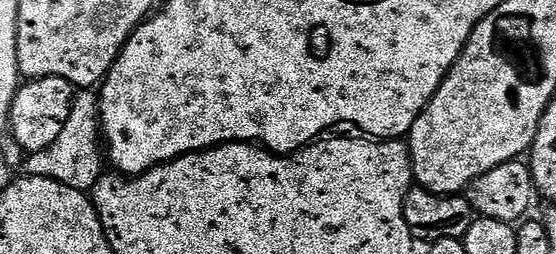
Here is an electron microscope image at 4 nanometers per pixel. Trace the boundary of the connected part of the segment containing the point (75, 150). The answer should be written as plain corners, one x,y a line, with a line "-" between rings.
83,89
74,95
71,114
63,126
62,133
55,138
51,147
41,151
28,153
23,164
22,173
26,176
51,178
52,181
71,189
90,191
97,184
103,174
101,156
103,160
103,144
101,141
99,96
96,91

